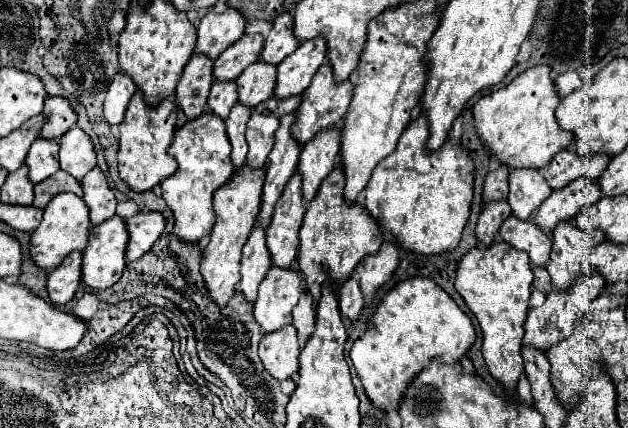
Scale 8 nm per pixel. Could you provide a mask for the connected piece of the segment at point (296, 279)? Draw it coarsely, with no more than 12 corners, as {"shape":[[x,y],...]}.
{"shape":[[272,266],[258,288],[262,334],[292,322],[302,294],[298,270]]}

